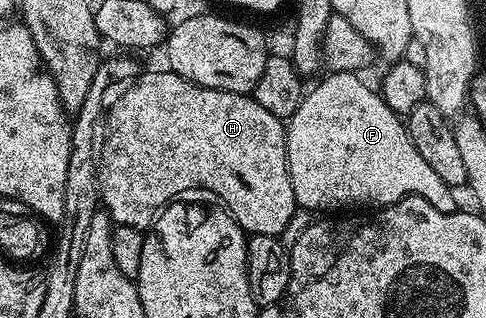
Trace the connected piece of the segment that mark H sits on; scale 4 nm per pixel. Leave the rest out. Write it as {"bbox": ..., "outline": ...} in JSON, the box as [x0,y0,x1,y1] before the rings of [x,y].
{"bbox":[99,71,297,237],"outline":[[[170,71],[162,72],[140,72],[139,76],[124,88],[121,99],[117,99],[117,103],[113,103],[113,107],[108,109],[105,114],[107,146],[104,149],[102,146],[101,160],[99,161],[99,195],[102,208],[111,217],[112,222],[115,225],[137,227],[146,231],[154,225],[156,217],[163,212],[165,206],[170,204],[175,198],[178,198],[175,196],[193,189],[205,189],[221,197],[222,201],[220,202],[225,206],[227,212],[231,214],[231,218],[242,227],[244,233],[248,235],[269,235],[270,237],[282,235],[289,223],[289,219],[293,219],[297,208],[295,196],[293,195],[293,183],[287,166],[287,130],[284,122],[280,118],[269,115],[269,111],[265,111],[265,107],[261,107],[261,103],[257,103],[254,96],[246,93],[230,93],[229,91],[206,89],[197,83],[187,81],[176,73]]]}

